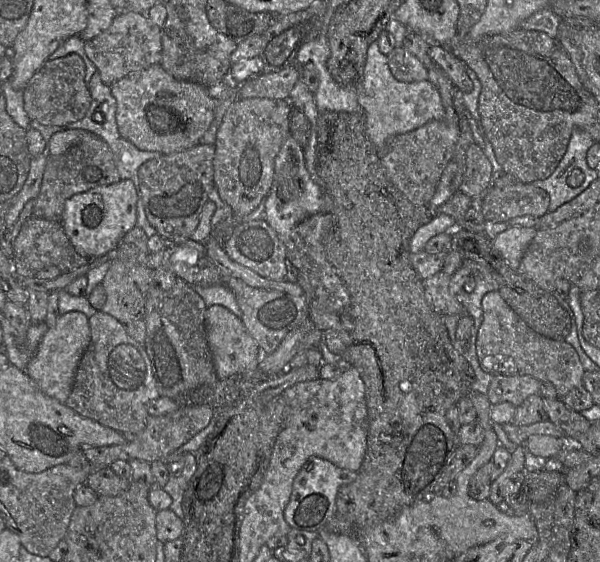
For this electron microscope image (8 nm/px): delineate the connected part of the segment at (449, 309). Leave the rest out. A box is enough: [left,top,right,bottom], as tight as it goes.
[423,270,464,316]

